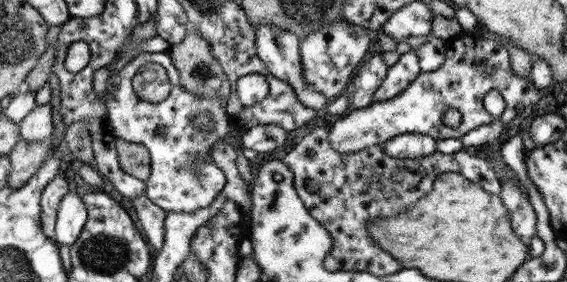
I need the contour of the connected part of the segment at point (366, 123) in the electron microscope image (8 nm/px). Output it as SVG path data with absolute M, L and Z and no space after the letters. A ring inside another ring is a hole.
M465 31L447 41L444 63L437 70L419 72L417 79L399 95L346 112L341 119L329 125L327 141L339 154L353 154L405 133L428 134L435 139L460 139L470 130L496 121L497 118L483 107L483 97L490 90L498 90L503 96L506 105L498 119L507 123L518 114L518 108L537 104L550 88L537 90L530 75L519 78L511 68L508 50L498 42L482 38L480 33ZM476 62L494 65L494 76L483 77L474 65ZM450 108L456 108L462 116L459 126L455 128L443 122Z

